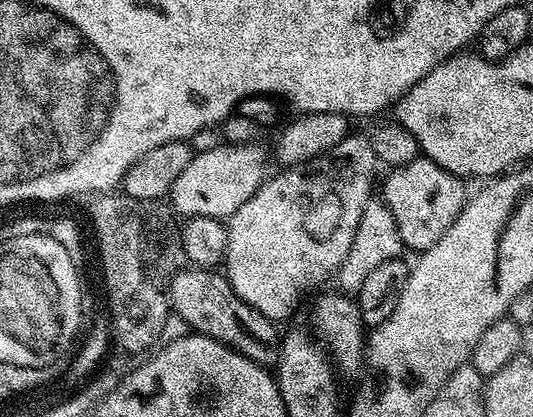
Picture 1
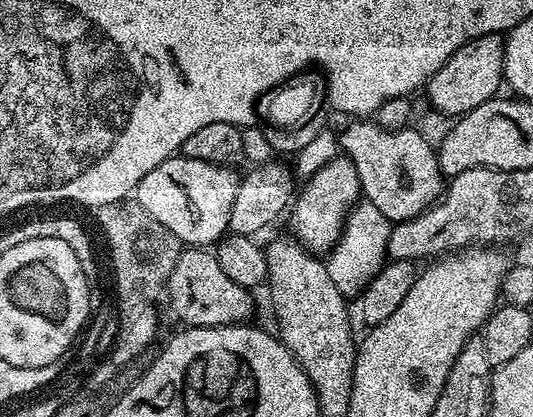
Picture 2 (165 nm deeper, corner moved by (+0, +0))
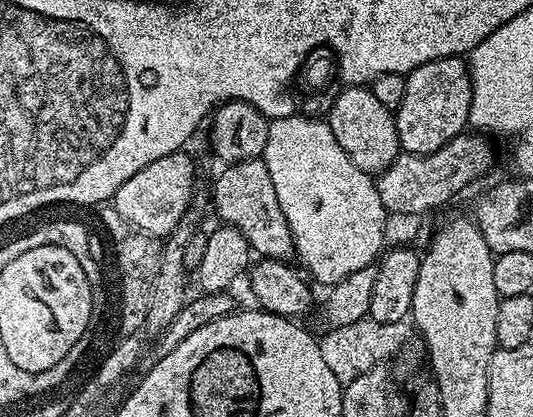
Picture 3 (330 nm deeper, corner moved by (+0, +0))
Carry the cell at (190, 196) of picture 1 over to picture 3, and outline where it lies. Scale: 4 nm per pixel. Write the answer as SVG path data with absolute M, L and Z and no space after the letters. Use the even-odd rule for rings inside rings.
M181 150L166 154L166 158L158 158L158 162L142 166L134 178L126 178L126 182L118 186L114 207L126 222L157 238L167 237L176 229L180 219L194 204L192 187L196 184L196 168L186 153Z

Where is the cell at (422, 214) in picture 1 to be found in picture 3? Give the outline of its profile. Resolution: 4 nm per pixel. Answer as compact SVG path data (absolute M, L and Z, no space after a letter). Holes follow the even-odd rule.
M344 86L341 89L332 104L332 109L326 113L330 130L334 138L338 138L338 146L346 150L350 162L354 162L358 170L369 174L386 171L402 152L396 133L396 117L393 109L382 106L382 102L374 98L371 87Z

